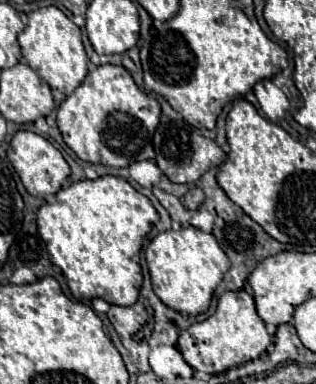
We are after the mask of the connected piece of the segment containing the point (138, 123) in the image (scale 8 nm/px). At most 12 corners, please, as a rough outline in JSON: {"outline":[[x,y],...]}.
{"outline":[[99,65],[57,127],[87,163],[153,159],[161,107],[121,65]]}

